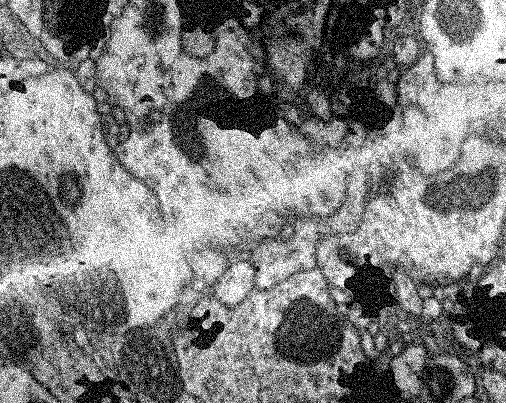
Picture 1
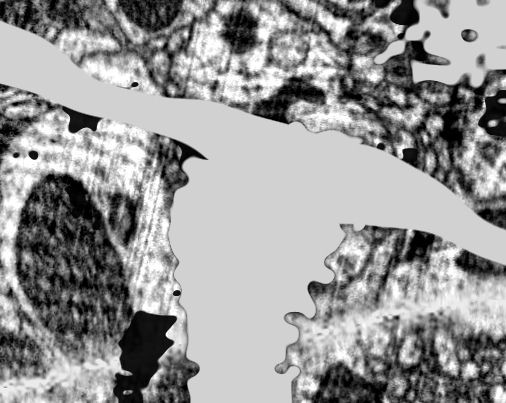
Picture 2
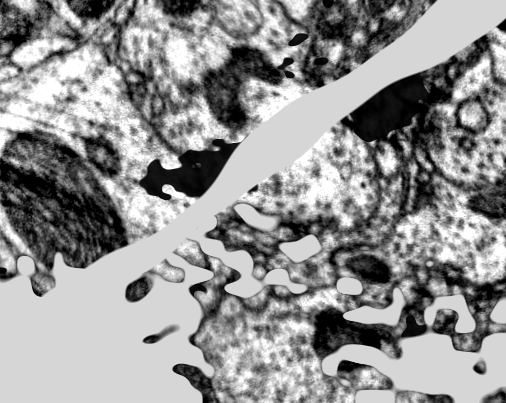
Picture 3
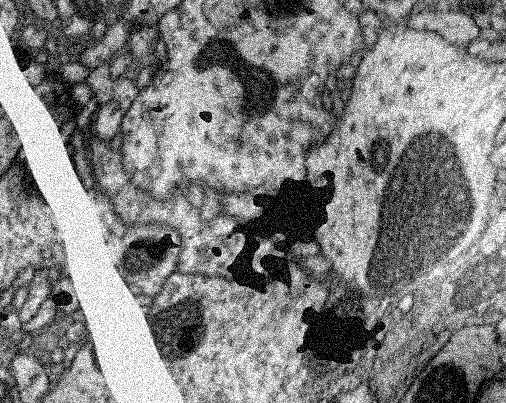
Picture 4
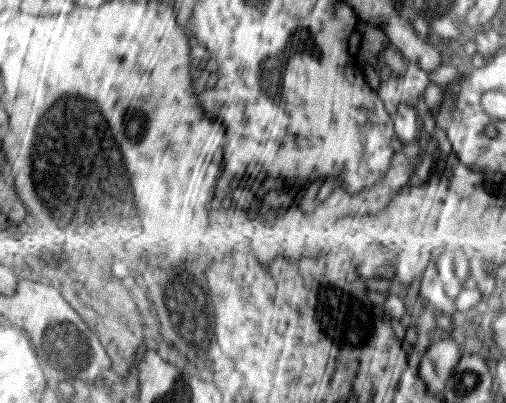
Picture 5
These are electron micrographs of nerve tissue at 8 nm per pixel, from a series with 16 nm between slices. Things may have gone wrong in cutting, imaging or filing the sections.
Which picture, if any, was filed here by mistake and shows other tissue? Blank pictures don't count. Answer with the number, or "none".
none

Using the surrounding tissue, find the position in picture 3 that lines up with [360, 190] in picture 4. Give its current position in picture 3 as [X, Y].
[138, 196]

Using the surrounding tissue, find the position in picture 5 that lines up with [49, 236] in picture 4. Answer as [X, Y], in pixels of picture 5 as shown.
[416, 215]

